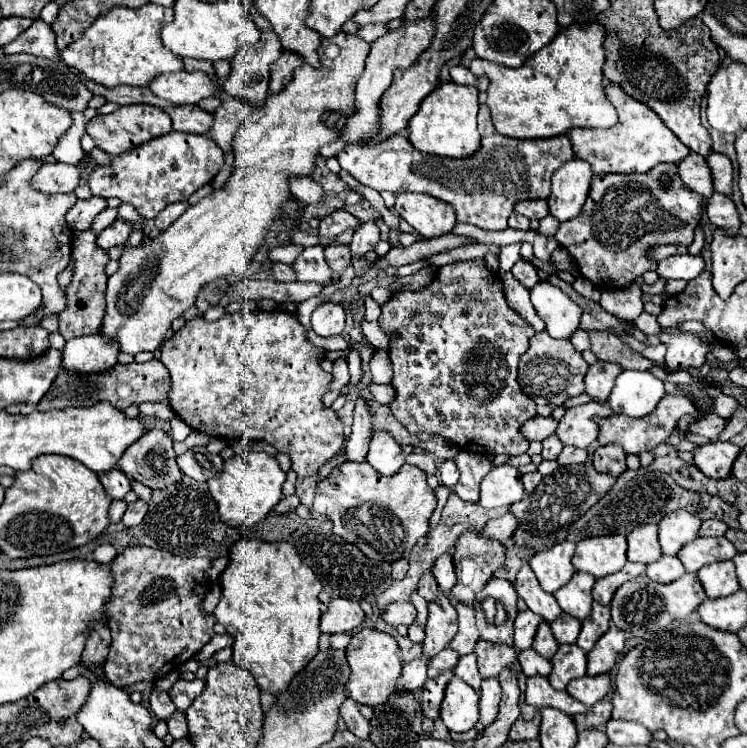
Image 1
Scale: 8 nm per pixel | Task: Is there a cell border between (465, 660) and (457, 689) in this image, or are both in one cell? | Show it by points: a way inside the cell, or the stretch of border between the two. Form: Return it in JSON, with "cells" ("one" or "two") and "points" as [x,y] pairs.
{"cells":"two","points":[[455,674],[468,683],[470,687],[473,687],[474,691],[479,694]]}

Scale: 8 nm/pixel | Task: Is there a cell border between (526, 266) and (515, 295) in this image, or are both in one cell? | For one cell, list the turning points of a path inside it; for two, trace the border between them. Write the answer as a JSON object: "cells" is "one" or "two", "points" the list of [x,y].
{"cells":"two","points":[[511,271],[512,275],[529,290]]}

